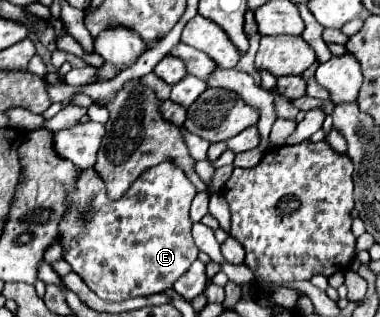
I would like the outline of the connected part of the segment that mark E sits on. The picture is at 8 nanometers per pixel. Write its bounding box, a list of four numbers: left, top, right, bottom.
[59,161,199,301]

